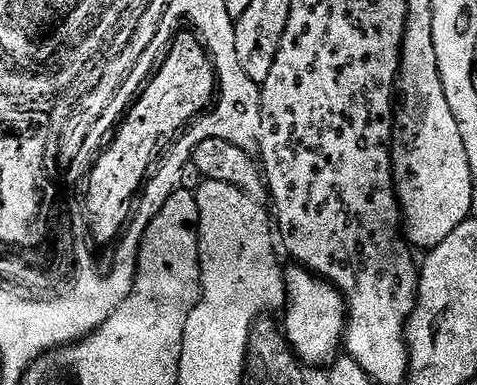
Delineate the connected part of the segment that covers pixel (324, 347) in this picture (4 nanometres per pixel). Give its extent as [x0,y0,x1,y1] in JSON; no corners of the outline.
[284,265,348,368]

